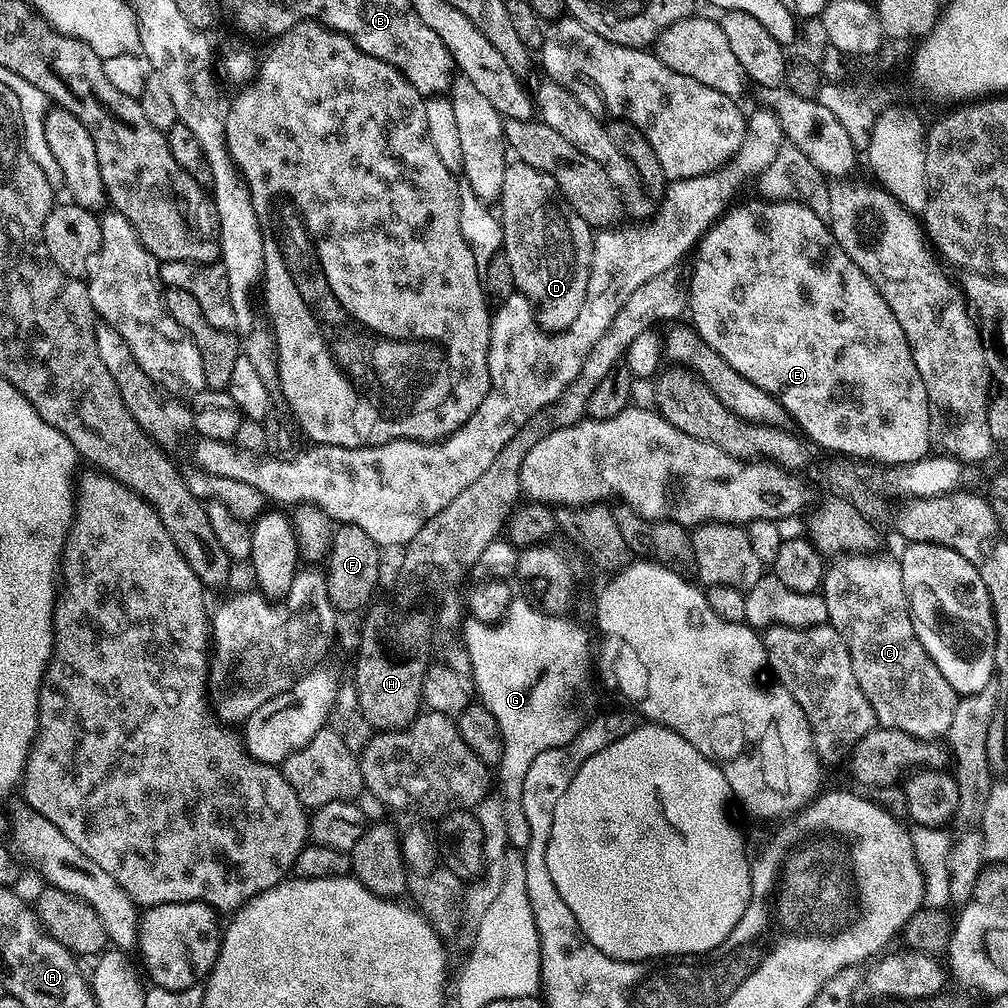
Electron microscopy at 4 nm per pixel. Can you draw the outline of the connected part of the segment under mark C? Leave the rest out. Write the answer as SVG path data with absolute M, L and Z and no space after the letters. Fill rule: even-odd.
M848 554L827 565L822 595L828 611L828 623L838 630L850 650L854 678L858 678L858 686L862 694L866 694L879 727L902 730L919 740L935 741L947 737L958 694L950 682L942 678L942 670L934 666L930 654L926 654L922 642L918 642L918 634L914 634L899 559L892 557L891 560L888 556L878 555Z

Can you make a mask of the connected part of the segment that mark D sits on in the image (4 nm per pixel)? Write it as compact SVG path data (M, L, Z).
M519 162L509 163L506 178L502 178L502 194L498 201L498 219L503 225L502 251L510 262L514 274L516 292L526 297L536 313L536 320L546 332L564 332L578 318L582 302L586 298L586 286L592 269L592 241L594 229L564 200L554 178L534 166Z

